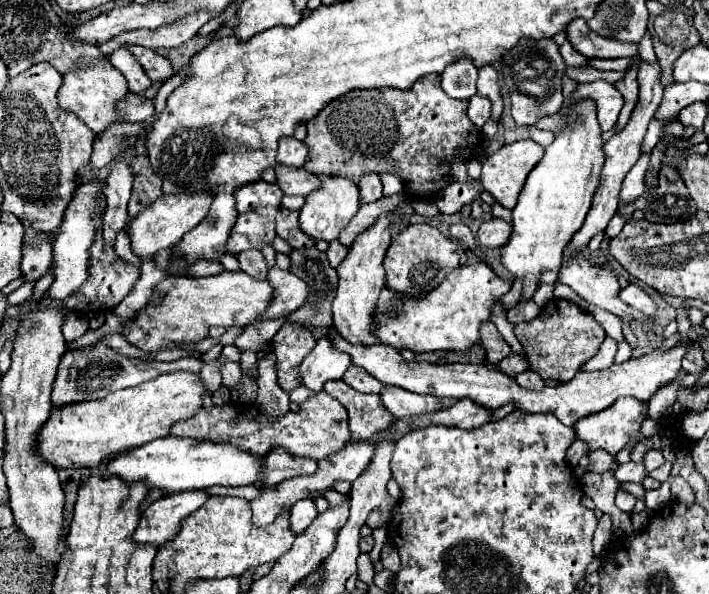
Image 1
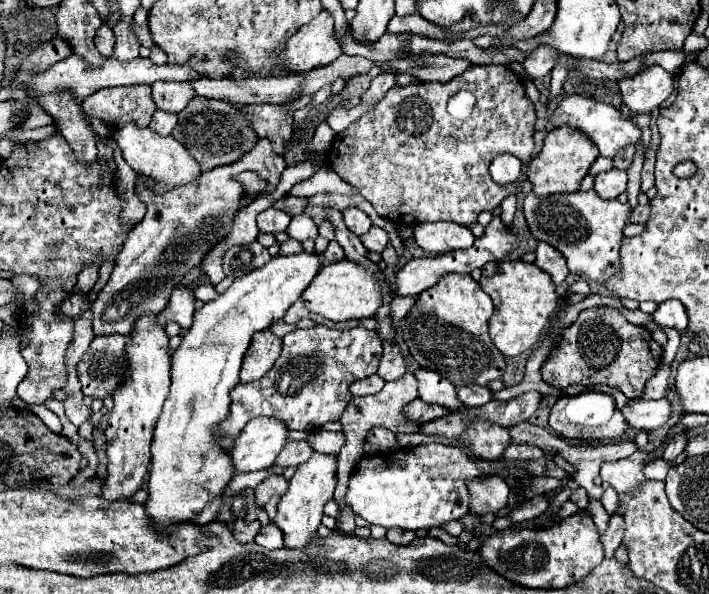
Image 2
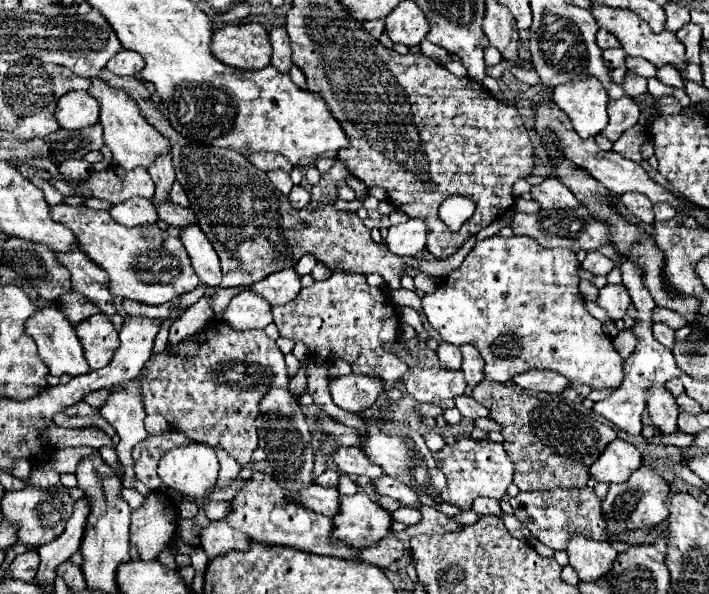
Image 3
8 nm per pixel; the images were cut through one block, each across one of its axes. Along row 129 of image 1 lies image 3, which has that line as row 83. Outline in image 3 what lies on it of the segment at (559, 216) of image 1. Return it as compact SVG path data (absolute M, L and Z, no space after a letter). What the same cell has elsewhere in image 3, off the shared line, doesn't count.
M596 78L560 84L554 88L552 100L568 114L574 130L584 140L608 126L608 94Z

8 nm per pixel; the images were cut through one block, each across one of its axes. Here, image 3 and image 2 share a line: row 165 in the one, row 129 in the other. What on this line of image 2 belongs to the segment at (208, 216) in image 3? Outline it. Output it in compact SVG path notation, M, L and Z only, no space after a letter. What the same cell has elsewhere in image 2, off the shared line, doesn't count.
M194 96L178 114L178 124L172 130L172 136L196 158L202 172L236 162L240 156L250 152L258 140L246 116L236 106L230 106L230 102L224 100L208 100L200 96Z

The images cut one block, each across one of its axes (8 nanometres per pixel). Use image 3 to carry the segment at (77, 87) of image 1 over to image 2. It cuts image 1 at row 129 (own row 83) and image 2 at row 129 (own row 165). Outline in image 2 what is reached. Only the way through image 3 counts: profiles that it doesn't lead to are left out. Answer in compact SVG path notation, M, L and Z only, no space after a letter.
M130 122L126 126L116 128L112 132L112 138L120 146L124 160L132 168L140 174L154 178L156 182L182 186L182 184L188 184L188 182L196 182L198 176L200 176L200 166L194 162L194 158L188 154L188 150L180 142L176 142L176 138L172 138L172 136L160 136L160 134L152 132L150 128L140 128L134 122Z

